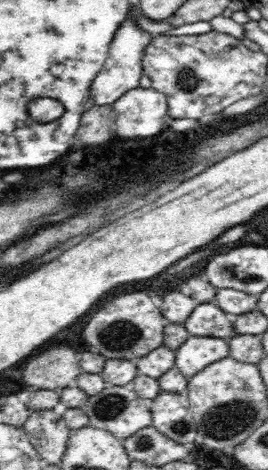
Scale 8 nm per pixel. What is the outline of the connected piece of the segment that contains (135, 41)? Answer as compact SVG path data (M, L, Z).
M128 17L121 23L120 28L114 34L109 58L105 61L101 72L95 77L90 90L90 98L95 100L95 105L112 105L128 90L140 87L139 80L144 75L142 61L145 56L145 47L152 38L152 34L142 29L132 17Z

